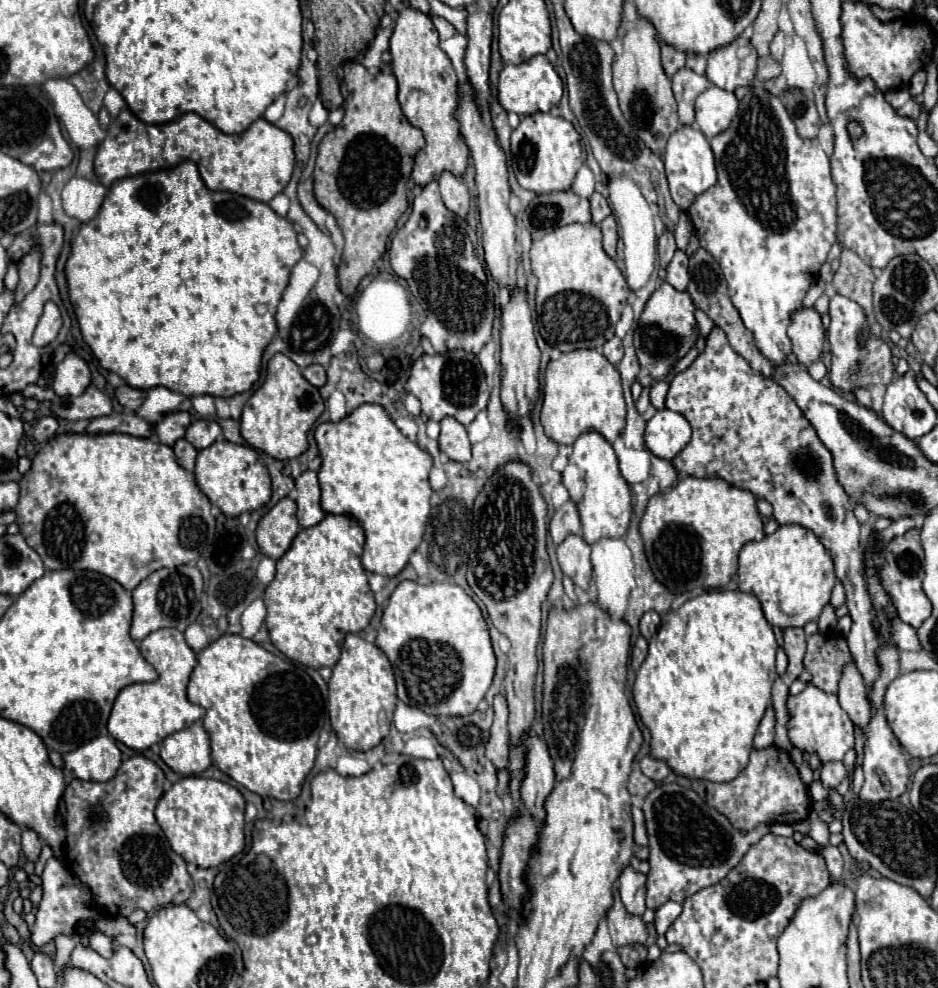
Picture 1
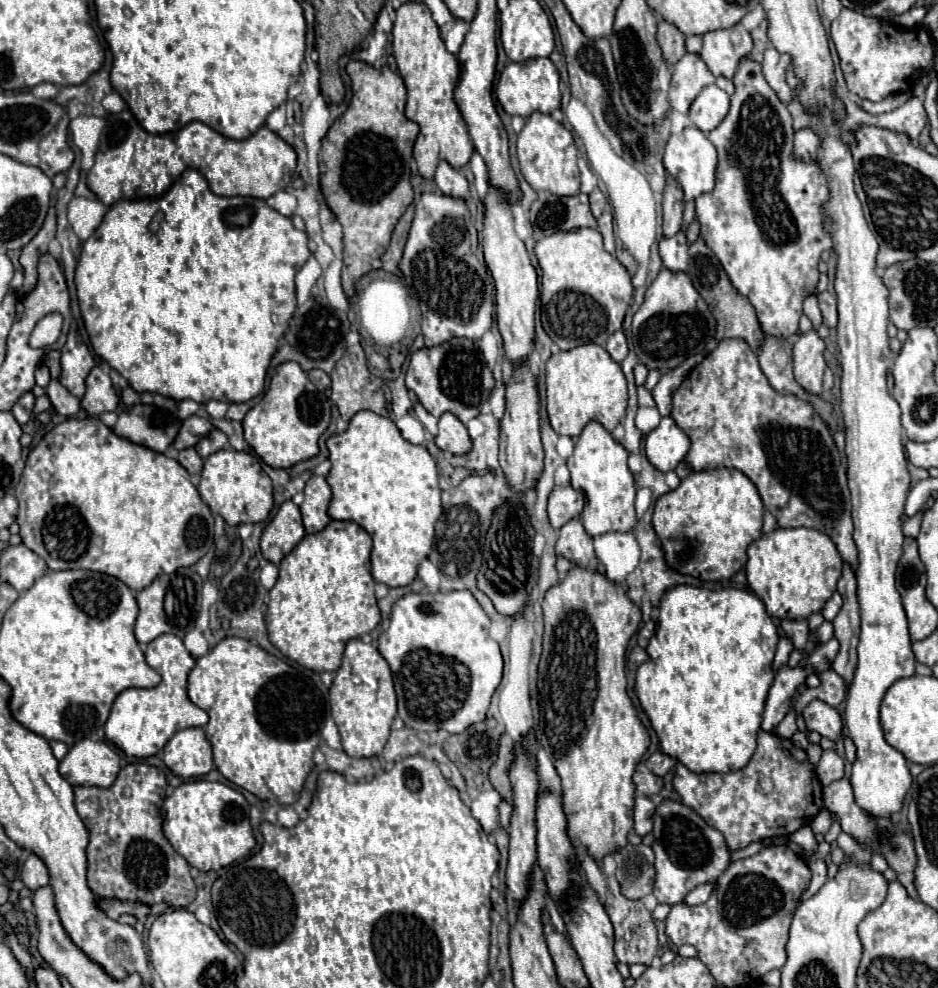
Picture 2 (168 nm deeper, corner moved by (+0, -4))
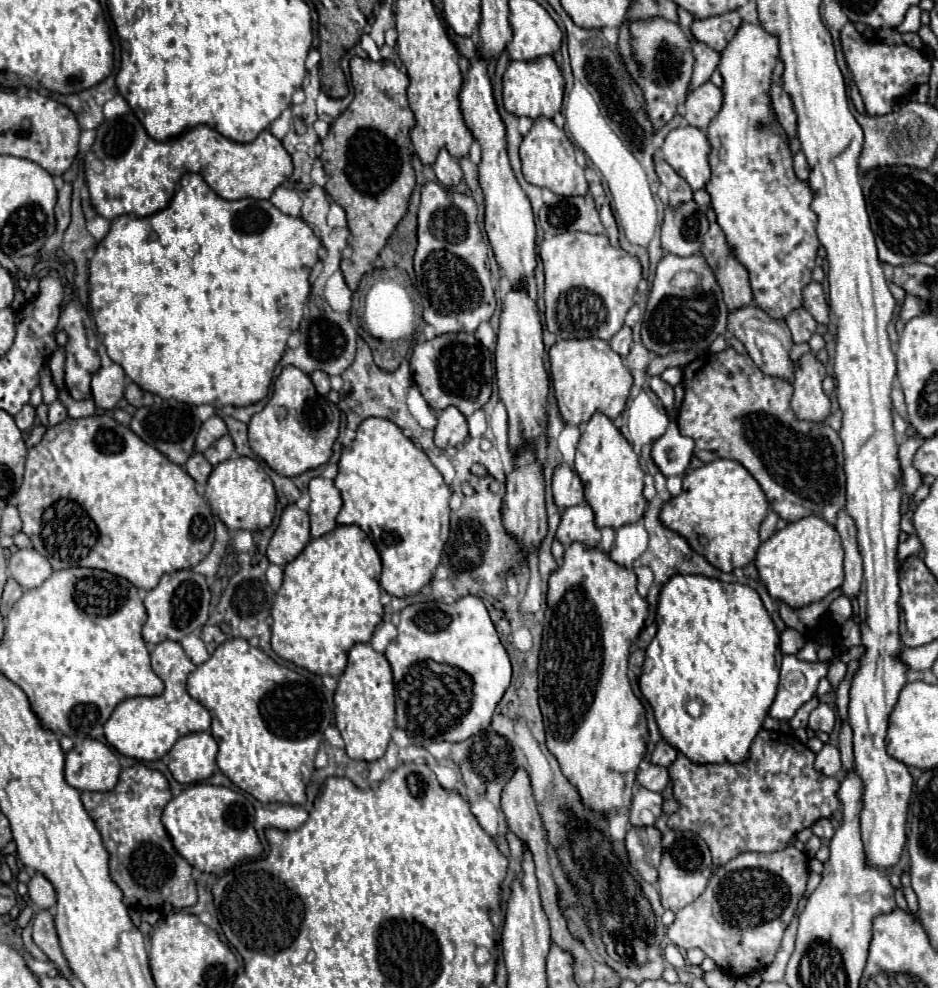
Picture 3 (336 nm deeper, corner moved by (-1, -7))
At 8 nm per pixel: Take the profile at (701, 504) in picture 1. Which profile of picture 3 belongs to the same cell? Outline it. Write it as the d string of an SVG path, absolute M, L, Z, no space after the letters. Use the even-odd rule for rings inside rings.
M716 459L684 475L682 493L664 503L660 521L664 527L682 535L710 565L724 573L732 573L754 559L760 545L758 529L766 513L768 501L758 481L740 463Z

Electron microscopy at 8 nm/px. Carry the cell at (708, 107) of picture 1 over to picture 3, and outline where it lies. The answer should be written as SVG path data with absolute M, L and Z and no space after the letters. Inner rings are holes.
M706 83L698 89L694 89L688 99L686 99L686 113L684 119L692 125L698 127L702 131L706 131L706 127L710 125L710 121L720 113L722 109L722 91L714 85L714 83Z

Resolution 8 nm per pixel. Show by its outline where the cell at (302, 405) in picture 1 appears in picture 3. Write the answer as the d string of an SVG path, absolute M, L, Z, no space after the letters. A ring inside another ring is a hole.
M288 365L276 377L272 397L266 407L252 415L248 423L248 443L252 451L262 457L278 475L294 477L328 463L332 445L338 437L338 427L340 415L334 411L334 405L330 405L324 395L318 399L310 377L298 367Z

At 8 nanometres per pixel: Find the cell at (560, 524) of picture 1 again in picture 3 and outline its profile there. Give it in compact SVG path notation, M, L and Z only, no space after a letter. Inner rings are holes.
M560 465L554 471L552 495L554 495L554 503L556 503L558 511L564 511L568 507L574 507L574 505L582 505L584 503L582 483L580 483L578 475L572 471L572 467Z

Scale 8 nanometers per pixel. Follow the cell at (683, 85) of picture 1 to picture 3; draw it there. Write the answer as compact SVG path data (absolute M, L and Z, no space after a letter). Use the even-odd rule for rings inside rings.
M696 41L692 51L694 51L696 61L694 61L694 73L692 73L692 81L688 85L688 91L694 91L700 85L704 85L706 81L710 81L712 73L716 71L716 67L720 63L720 53L716 53L708 45L702 45Z

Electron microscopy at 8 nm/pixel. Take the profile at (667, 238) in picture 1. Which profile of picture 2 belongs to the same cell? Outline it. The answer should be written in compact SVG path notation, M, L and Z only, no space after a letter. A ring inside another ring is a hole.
M667 176L665 194L663 194L663 234L675 236L681 228L685 198L681 194L681 186L677 186L675 178Z

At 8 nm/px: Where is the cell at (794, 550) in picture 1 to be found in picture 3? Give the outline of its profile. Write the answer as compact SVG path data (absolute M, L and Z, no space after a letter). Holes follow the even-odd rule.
M810 515L802 521L788 523L784 529L776 531L768 541L764 541L758 547L754 563L760 581L764 583L772 599L786 603L792 609L802 609L810 603L824 599L828 593L842 585L842 559L844 553L838 531L832 525L828 525L822 517Z

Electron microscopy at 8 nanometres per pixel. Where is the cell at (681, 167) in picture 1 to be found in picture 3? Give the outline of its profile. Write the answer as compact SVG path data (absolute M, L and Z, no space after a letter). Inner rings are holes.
M676 127L666 135L660 149L664 161L688 181L692 191L704 189L710 181L710 143L706 133L696 127Z

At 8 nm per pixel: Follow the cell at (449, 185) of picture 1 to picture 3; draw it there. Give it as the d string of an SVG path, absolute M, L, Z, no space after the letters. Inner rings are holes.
M442 149L438 153L438 159L436 159L436 163L432 167L434 167L434 173L436 173L438 183L442 183L444 187L450 187L452 189L452 187L456 187L462 181L460 163L458 163L458 159L450 157L450 153L446 149Z

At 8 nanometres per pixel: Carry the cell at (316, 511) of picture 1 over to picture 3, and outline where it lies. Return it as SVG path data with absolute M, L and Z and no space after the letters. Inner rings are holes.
M314 477L310 481L310 497L312 503L308 507L308 515L312 537L316 539L336 527L336 515L342 507L342 497L334 483L324 477Z

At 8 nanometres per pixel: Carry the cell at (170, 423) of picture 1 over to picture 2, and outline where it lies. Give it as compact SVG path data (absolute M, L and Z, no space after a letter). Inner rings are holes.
M191 416L183 422L181 430L179 430L179 436L175 440L175 448L177 450L185 450L185 448L191 448L195 446L201 438L205 438L205 434L209 434L209 430L213 430L213 424L201 416Z

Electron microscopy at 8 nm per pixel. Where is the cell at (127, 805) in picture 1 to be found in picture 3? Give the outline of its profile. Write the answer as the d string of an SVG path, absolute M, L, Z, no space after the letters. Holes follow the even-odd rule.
M146 765L124 769L118 785L112 791L82 793L82 803L96 823L96 829L100 831L104 847L110 855L110 877L124 893L124 905L132 909L154 909L164 903L184 909L192 907L198 899L192 867L174 849L170 835L160 821L170 799L172 795L166 777L156 769L148 769Z

